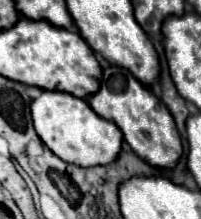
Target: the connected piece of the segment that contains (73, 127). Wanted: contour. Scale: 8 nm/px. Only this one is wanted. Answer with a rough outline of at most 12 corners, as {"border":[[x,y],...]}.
{"border":[[44,90],[30,112],[68,164],[104,166],[124,136],[82,98]]}

